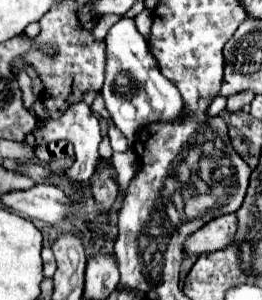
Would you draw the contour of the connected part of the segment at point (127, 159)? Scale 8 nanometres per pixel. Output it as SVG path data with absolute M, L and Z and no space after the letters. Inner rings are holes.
M130 149L130 151L124 151L124 153L114 153L112 155L112 163L116 167L116 173L118 173L118 181L122 185L122 189L126 191L130 179L134 177L134 169L132 169L132 161L136 159L136 153Z

